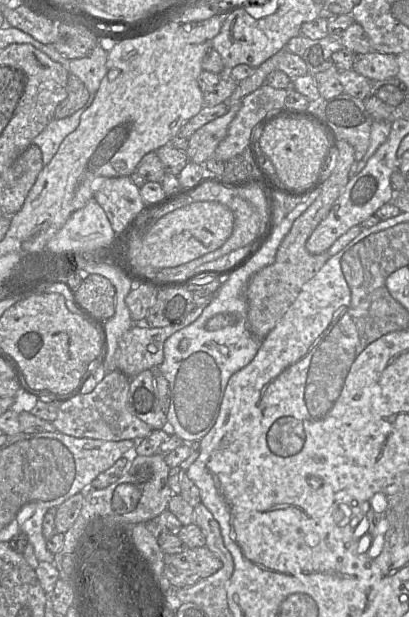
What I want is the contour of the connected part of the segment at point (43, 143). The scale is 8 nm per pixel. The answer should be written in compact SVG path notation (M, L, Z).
M90 94L86 104L71 116L63 119L53 118L45 129L38 134L32 144L38 146L43 154L43 166L49 164L64 138L79 125L82 113L92 104L95 94Z

